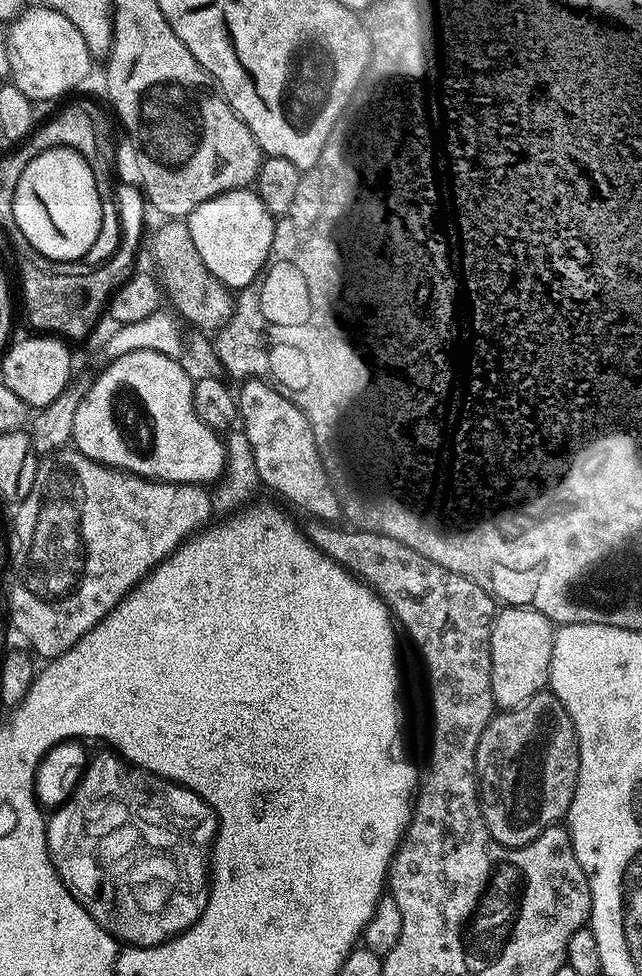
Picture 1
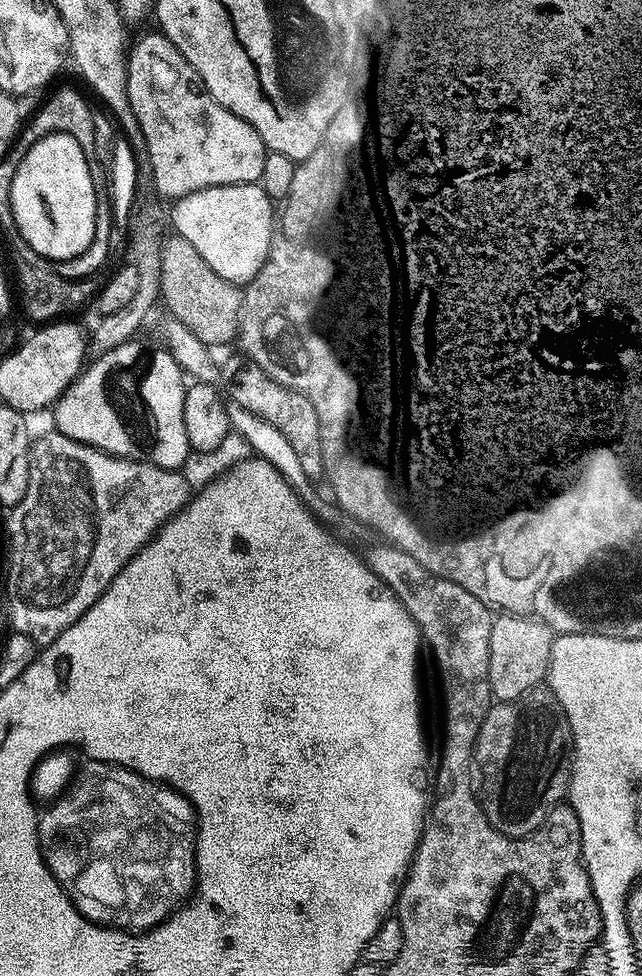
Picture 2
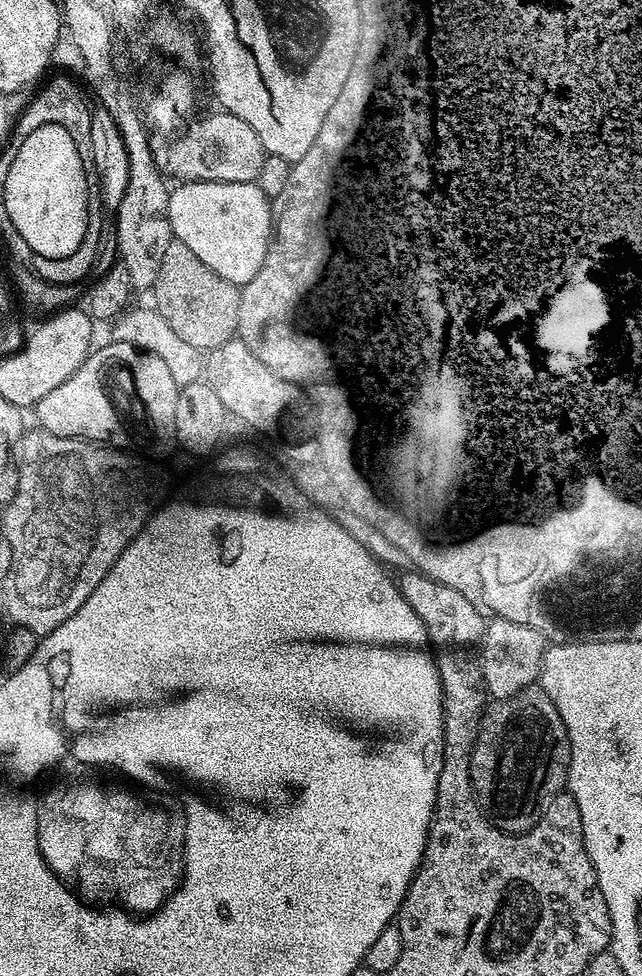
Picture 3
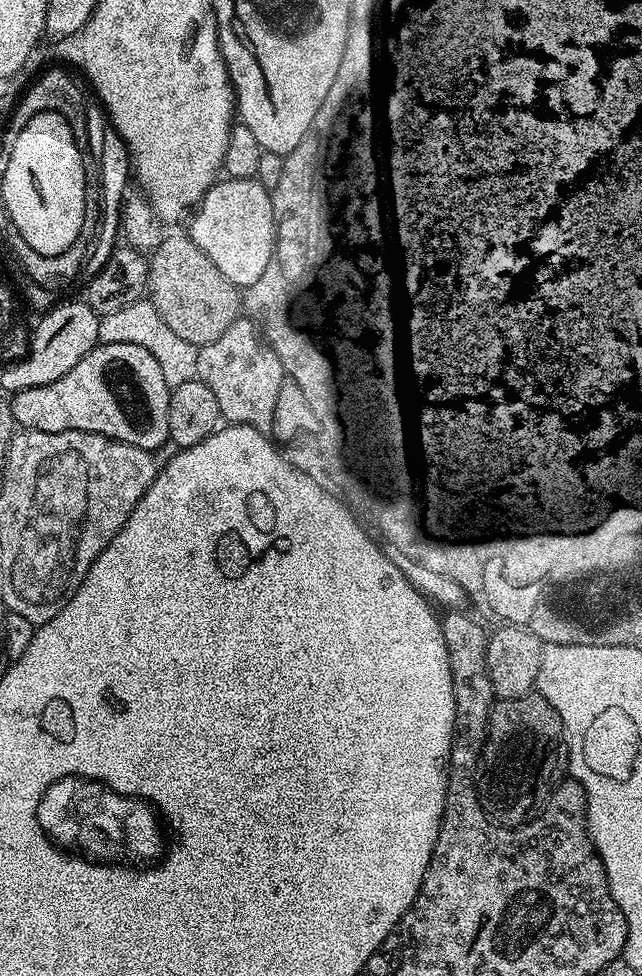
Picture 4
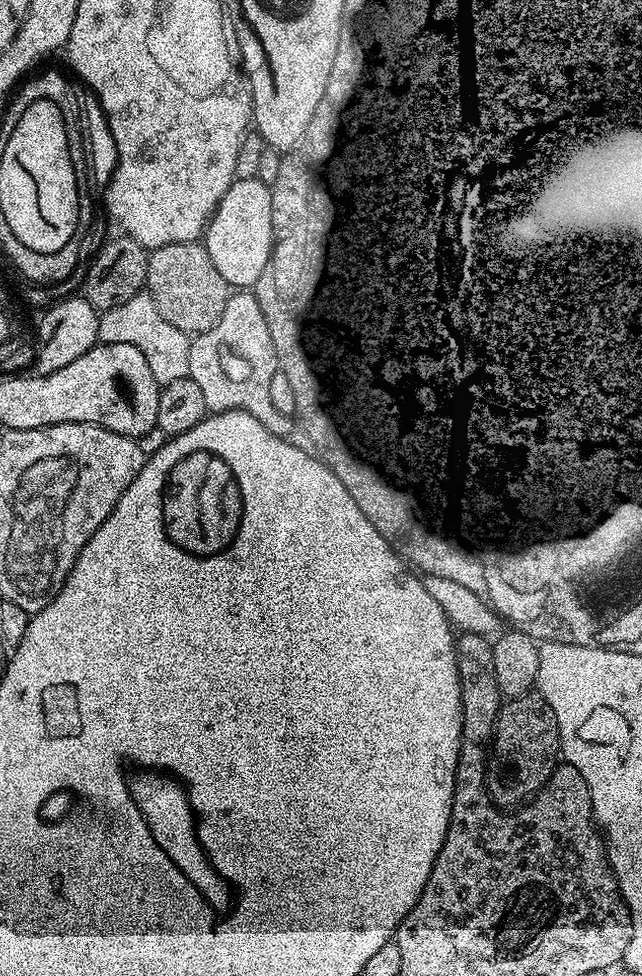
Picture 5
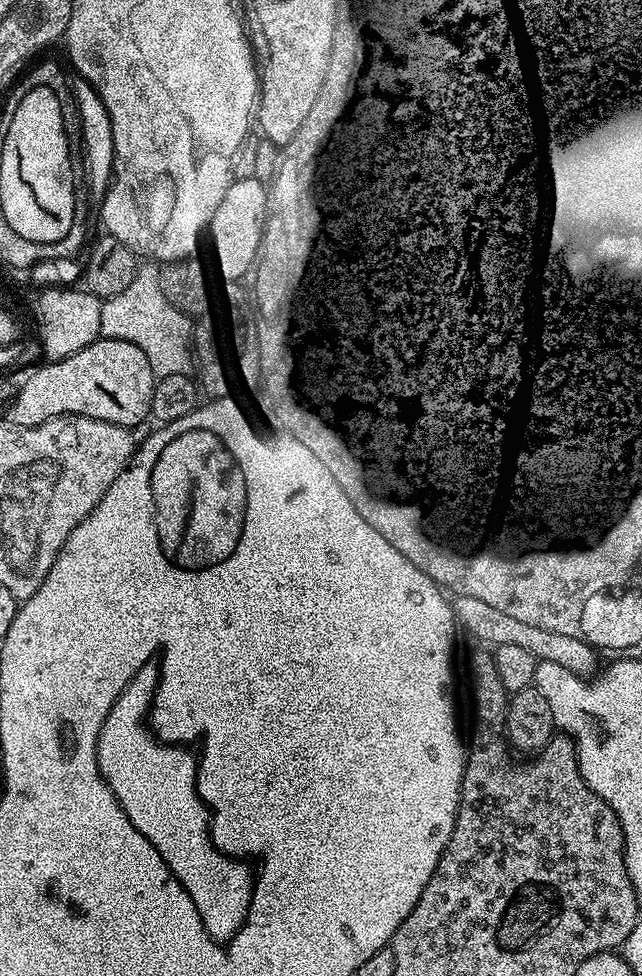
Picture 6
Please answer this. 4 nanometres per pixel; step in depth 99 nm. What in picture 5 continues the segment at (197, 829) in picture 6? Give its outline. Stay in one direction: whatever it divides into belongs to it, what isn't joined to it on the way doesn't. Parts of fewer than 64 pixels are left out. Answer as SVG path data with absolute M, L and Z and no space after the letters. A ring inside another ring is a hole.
M140 770L137 773L137 776L133 775L130 780L132 801L148 823L148 831L151 832L154 842L168 855L170 862L174 862L174 866L178 866L178 870L186 874L189 882L204 895L204 901L209 906L214 910L221 910L220 908L224 907L227 909L230 904L230 885L218 875L216 867L208 861L208 854L200 845L200 840L196 836L196 818L192 811L192 803L188 801L187 791L171 775L161 774L156 770Z

